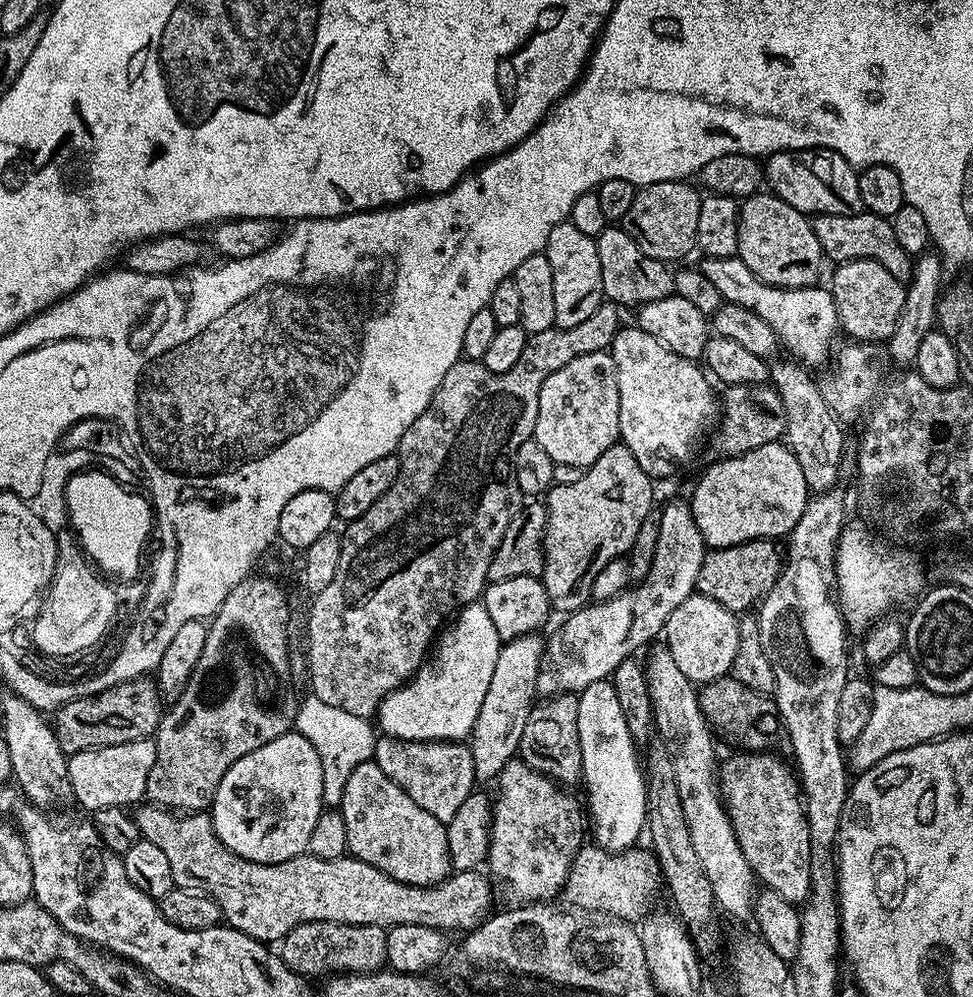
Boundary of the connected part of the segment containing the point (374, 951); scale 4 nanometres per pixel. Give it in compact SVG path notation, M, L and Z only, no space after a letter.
M315 920L294 925L279 941L278 954L299 976L327 978L333 974L375 972L385 967L387 931L378 924L335 924Z

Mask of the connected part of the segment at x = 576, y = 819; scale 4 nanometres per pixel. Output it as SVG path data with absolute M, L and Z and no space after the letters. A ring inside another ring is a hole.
M519 758L506 762L506 766L494 781L494 787L496 800L494 796L491 801L492 827L488 834L487 871L493 881L504 880L504 896L508 902L551 901L555 897L552 895L555 892L557 895L568 881L572 860L585 843L586 816L582 811L581 801L579 804L568 793L571 791L567 787L557 784L546 774L534 770L526 761Z

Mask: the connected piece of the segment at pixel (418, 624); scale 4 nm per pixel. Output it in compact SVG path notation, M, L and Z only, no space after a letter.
M605 302L598 306L594 314L590 314L590 318L586 318L586 322L581 322L578 326L569 328L553 326L541 332L531 333L526 350L522 350L522 358L518 358L518 362L514 362L514 366L510 366L510 370L505 372L491 372L486 370L481 361L467 358L462 358L454 366L450 366L446 378L442 378L426 410L422 410L422 414L400 440L398 482L394 482L394 486L390 486L390 490L386 490L386 494L382 494L382 498L378 498L378 502L374 502L374 506L370 506L366 514L362 514L362 518L347 521L345 528L348 529L343 529L340 537L342 558L338 558L338 570L330 581L330 586L326 586L322 594L311 597L312 609L308 612L308 676L312 679L311 695L317 696L329 706L346 710L349 714L365 718L375 717L380 703L395 688L401 688L416 675L420 665L429 655L445 621L464 605L477 603L483 597L484 589L489 583L490 562L506 534L506 526L510 526L510 522L515 518L517 507L522 500L520 488L516 485L512 474L512 456L522 442L533 439L532 431L538 418L538 394L542 390L542 382L546 382L546 378L550 378L554 370L562 370L562 366L566 366L566 362L570 362L575 356L611 349L616 333L622 327L620 312L621 309L617 305Z

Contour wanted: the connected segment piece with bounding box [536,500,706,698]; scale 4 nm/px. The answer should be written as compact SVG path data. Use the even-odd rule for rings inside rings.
M672 500L658 513L660 529L658 530L658 550L654 554L654 566L650 566L650 574L635 585L634 590L629 590L615 602L600 602L592 606L579 608L577 612L565 615L564 620L556 628L556 633L544 641L544 653L538 670L537 693L541 697L551 698L561 696L563 692L579 694L590 682L607 680L612 672L629 659L628 640L634 647L640 648L651 645L663 633L666 622L686 598L696 592L698 570L702 570L706 545L702 534L698 530L698 522L694 522L691 503Z

